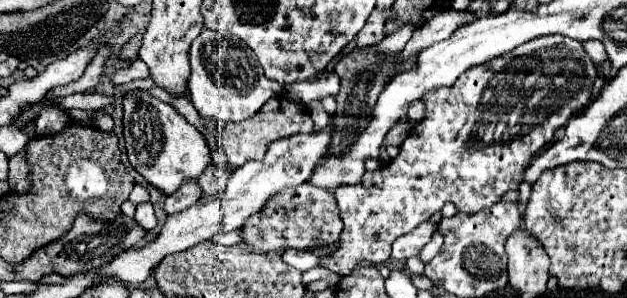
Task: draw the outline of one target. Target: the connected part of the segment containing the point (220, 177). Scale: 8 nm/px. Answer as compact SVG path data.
M212 161L212 165L208 165L208 169L204 169L204 173L198 177L198 181L200 181L200 187L202 187L204 195L220 197L224 193L228 177L230 177L228 169L216 167L214 161Z

